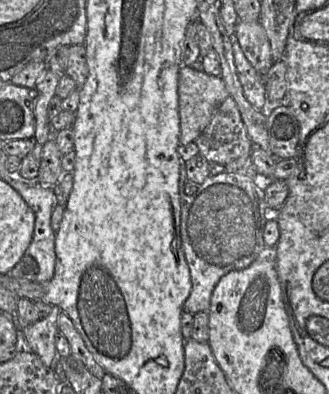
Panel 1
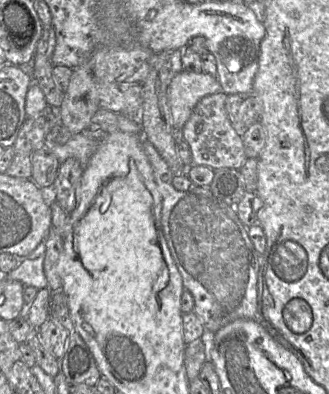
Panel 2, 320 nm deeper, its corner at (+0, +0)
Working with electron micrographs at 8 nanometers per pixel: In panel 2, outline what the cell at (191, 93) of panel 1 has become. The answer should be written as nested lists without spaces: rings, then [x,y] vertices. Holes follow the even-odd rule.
[[[180,71],[173,74],[168,100],[173,127],[182,129],[196,104],[205,96],[221,90],[219,81],[205,71]]]

